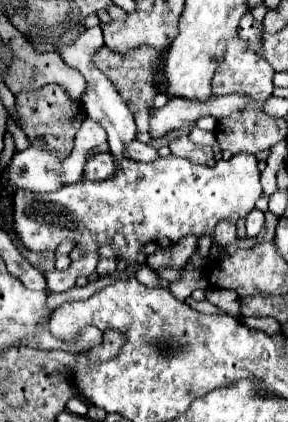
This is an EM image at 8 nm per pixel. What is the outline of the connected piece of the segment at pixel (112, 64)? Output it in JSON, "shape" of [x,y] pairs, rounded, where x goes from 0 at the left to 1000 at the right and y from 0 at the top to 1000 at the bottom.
{"shape":[[[358,109],[330,128],[330,152],[399,199],[406,218],[427,227],[427,237],[441,237],[441,251],[462,265],[483,261],[483,256],[524,256],[531,227],[545,223],[545,209],[531,199],[531,180],[545,175],[552,152],[559,152],[559,142],[552,142],[552,133],[531,114],[497,109],[497,114],[476,114],[448,128],[406,128],[406,123],[385,123],[372,109]]]}

